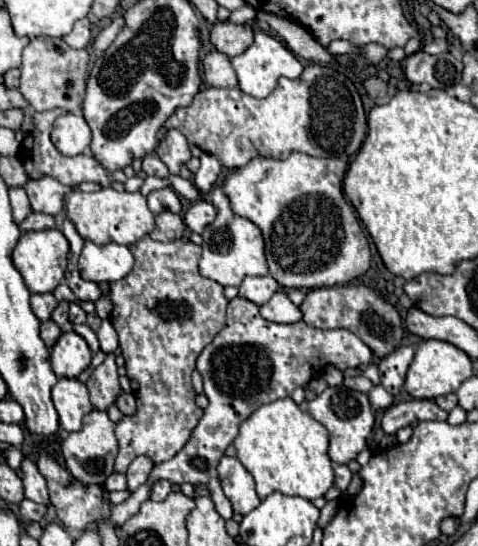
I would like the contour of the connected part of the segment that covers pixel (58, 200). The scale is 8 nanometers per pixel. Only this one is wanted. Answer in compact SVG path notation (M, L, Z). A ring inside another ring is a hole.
M43 175L41 179L31 179L25 185L27 197L31 201L33 211L47 213L47 215L59 215L65 209L63 197L73 191L73 187L59 183L55 177Z

